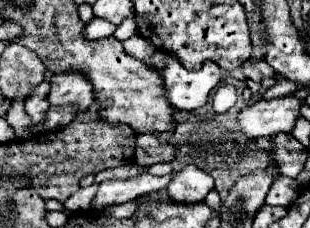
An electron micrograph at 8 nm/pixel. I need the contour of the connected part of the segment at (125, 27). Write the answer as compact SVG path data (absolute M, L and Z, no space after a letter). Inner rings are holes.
M127 18L127 20L123 20L123 22L117 26L115 36L133 36L133 34L137 32L135 26L137 26L137 24L135 24L135 18Z

